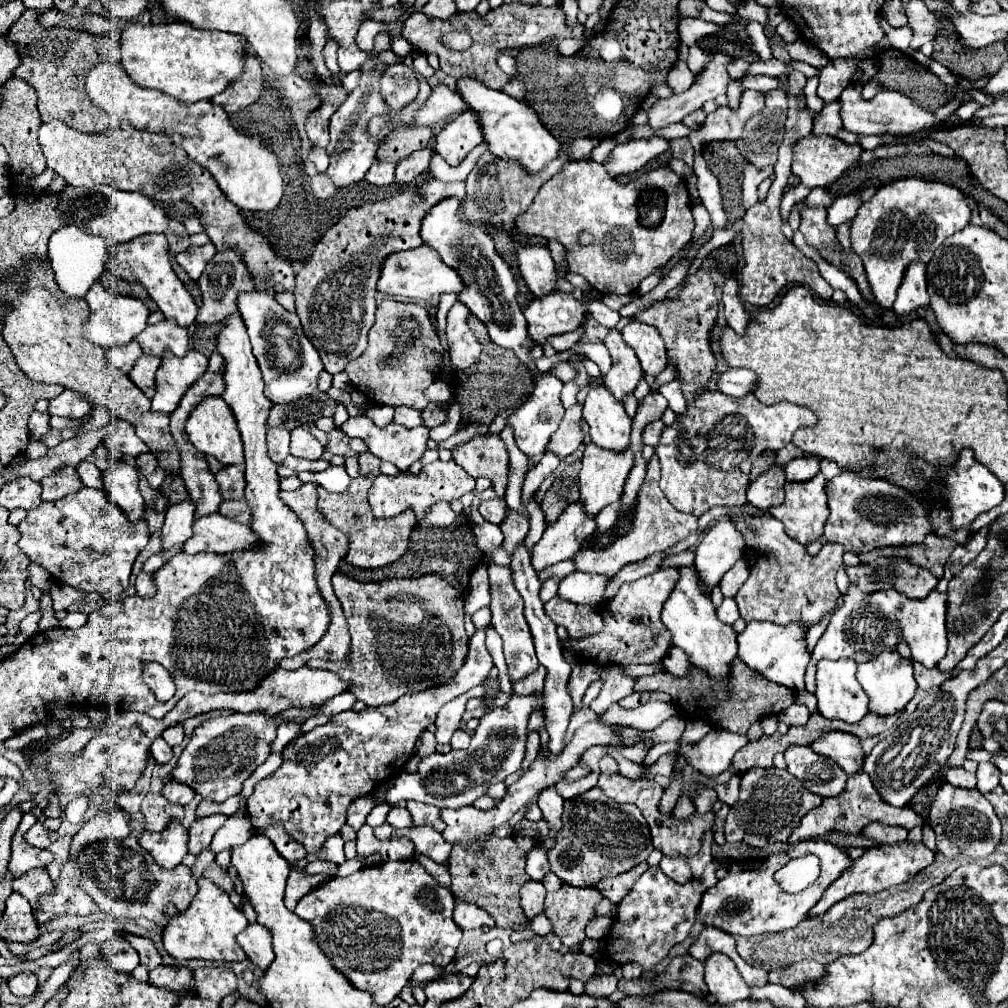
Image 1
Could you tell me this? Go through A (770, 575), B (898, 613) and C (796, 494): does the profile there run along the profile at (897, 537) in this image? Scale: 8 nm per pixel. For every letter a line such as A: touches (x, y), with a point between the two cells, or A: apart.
A: touches (838, 543)
B: apart
C: touches (827, 506)

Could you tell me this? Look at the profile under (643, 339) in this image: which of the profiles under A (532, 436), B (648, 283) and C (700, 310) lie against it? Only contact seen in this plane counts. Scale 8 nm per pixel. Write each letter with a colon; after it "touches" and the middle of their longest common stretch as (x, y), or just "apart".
A: apart
B: apart
C: touches (660, 335)

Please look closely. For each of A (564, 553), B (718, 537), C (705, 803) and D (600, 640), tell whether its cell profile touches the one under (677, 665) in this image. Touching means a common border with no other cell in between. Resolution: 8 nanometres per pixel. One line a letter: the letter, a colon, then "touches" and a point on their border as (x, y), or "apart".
A: apart
B: apart
C: apart
D: touches (666, 652)

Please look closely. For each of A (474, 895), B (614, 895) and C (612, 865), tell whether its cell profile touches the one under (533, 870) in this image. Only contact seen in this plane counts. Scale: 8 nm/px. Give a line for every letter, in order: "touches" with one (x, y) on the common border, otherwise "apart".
A: touches (525, 861)
B: apart
C: touches (548, 861)

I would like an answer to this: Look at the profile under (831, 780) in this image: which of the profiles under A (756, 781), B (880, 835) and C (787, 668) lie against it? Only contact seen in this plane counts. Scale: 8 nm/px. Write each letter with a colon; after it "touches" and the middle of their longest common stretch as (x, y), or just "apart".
A: touches (804, 784)
B: apart
C: apart

